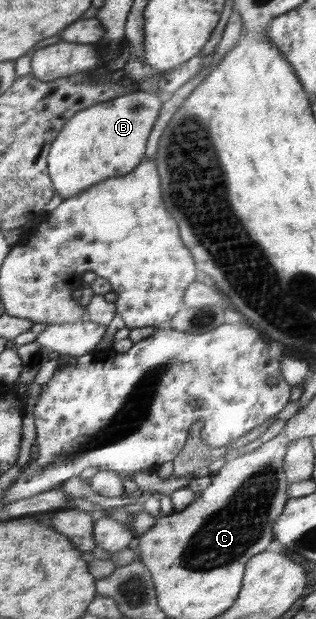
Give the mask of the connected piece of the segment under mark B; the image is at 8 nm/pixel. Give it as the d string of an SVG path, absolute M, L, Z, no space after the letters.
M137 90L77 113L57 137L50 152L50 173L58 194L68 199L106 180L134 172L145 158L145 144L163 100L157 93Z

